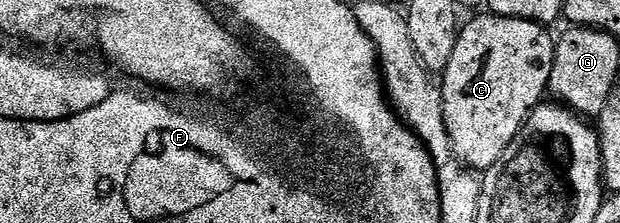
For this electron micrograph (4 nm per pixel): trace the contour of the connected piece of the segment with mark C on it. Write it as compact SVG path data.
M486 16L462 26L452 58L441 73L444 117L447 120L452 150L467 163L465 165L468 168L475 171L487 169L494 164L496 166L500 162L505 150L522 134L523 124L531 110L544 100L543 92L548 92L551 83L557 44L556 38L551 38L547 34L550 32L535 21Z

